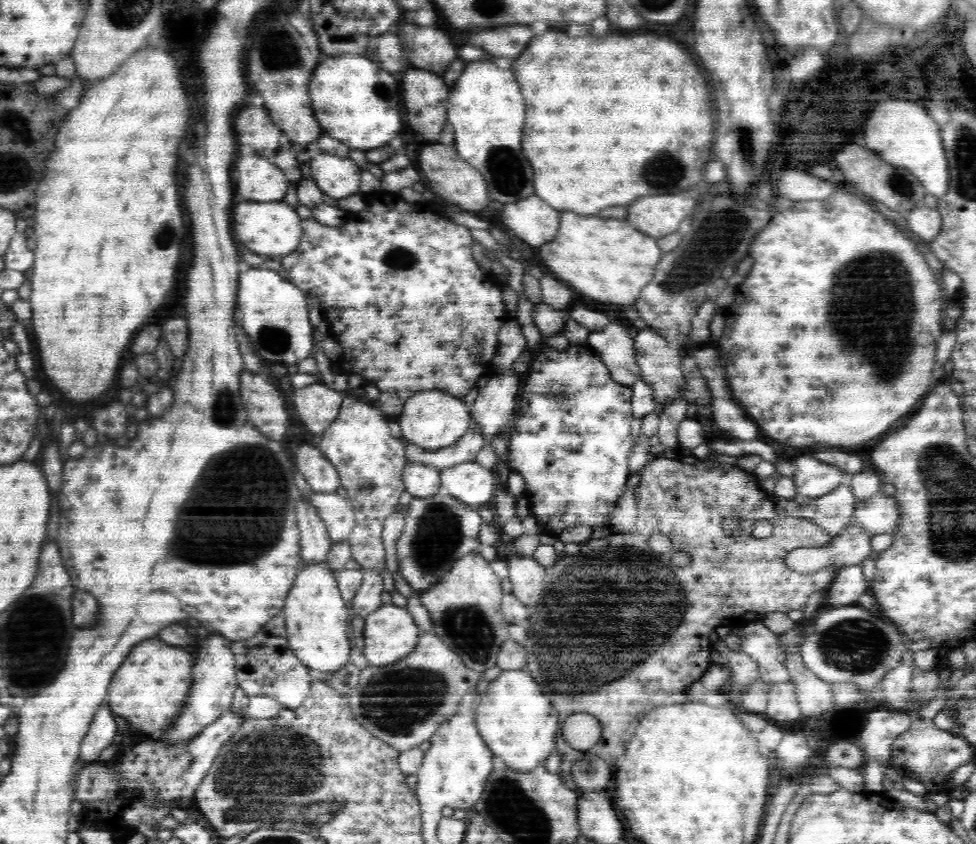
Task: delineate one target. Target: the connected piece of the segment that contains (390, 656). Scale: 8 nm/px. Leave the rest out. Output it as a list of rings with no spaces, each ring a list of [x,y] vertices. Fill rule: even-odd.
[[[394,603],[383,604],[368,614],[364,626],[364,655],[367,663],[376,667],[388,666],[404,659],[404,656],[408,656],[410,652],[414,651],[414,647],[422,635],[422,630],[416,625],[416,621],[407,607],[398,607]]]

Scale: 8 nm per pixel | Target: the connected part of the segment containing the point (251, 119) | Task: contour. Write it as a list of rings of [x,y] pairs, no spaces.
[[[259,102],[250,103],[248,108],[240,110],[233,120],[236,138],[246,148],[254,148],[266,158],[274,158],[280,148],[282,131],[270,118],[269,111]]]

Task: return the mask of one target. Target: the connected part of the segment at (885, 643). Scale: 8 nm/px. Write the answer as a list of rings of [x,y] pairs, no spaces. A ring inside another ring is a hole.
[[[858,604],[819,610],[811,625],[803,632],[800,642],[802,664],[812,674],[827,683],[852,683],[852,686],[868,692],[874,684],[880,684],[884,672],[898,666],[904,646],[894,626],[876,618],[876,613]]]

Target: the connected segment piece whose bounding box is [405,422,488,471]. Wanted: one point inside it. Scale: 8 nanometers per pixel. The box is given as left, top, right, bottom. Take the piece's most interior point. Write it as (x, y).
(466, 449)

